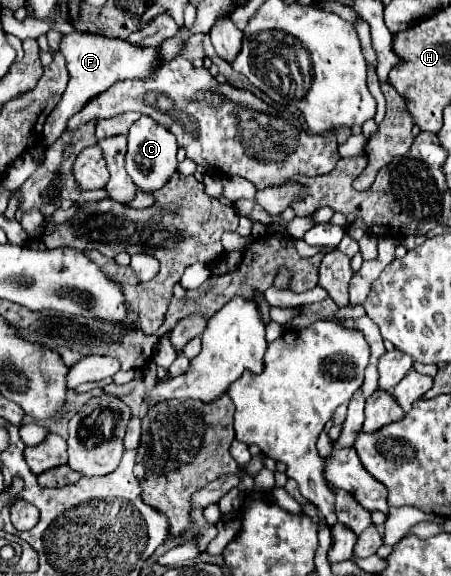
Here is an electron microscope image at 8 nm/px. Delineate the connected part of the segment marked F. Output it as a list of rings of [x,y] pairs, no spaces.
[[[73,31],[69,35],[63,35],[59,43],[59,51],[67,61],[67,71],[71,79],[59,105],[53,109],[53,113],[45,121],[43,135],[45,135],[47,147],[51,145],[51,139],[55,143],[55,139],[67,129],[67,121],[75,113],[79,113],[87,105],[87,101],[107,91],[115,81],[145,79],[147,75],[151,75],[151,71],[155,71],[155,67],[159,67],[159,63],[155,63],[155,49],[131,47],[131,43],[123,39],[107,39],[103,35],[91,35],[91,33]]]

